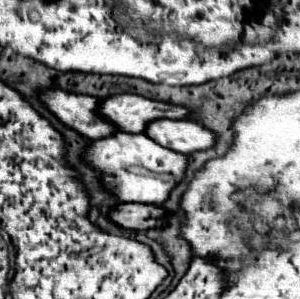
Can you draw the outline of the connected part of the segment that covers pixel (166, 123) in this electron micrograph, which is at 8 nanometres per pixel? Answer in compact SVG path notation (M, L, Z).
M188 119L150 121L150 125L146 125L146 135L154 139L158 145L184 155L208 149L216 141L210 129L202 129L202 125Z

